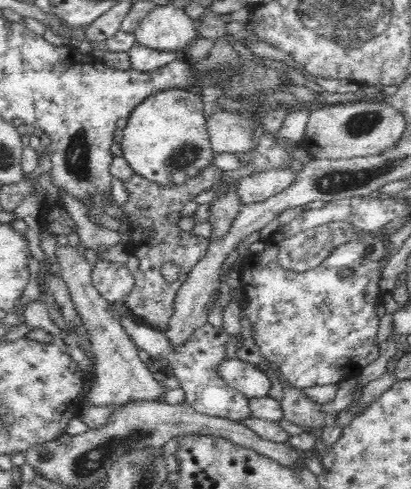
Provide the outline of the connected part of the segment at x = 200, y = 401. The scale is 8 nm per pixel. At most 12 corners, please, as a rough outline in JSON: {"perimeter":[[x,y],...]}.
{"perimeter":[[126,313],[146,359],[174,370],[184,403],[240,424],[250,398],[219,375],[231,337],[210,323],[173,349],[164,331]]}

